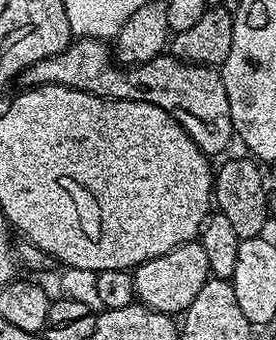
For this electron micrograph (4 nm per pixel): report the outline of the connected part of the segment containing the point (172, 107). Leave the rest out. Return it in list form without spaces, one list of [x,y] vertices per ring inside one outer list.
[[[81,37],[73,40],[58,55],[34,63],[18,81],[21,86],[61,85],[86,91],[95,97],[109,97],[112,101],[137,101],[154,103],[162,111],[172,114],[186,135],[198,143],[203,153],[215,155],[234,141],[230,119],[230,99],[226,95],[224,78],[215,68],[206,65],[189,65],[171,55],[155,57],[141,65],[123,66],[114,60],[114,53],[103,40]]]

